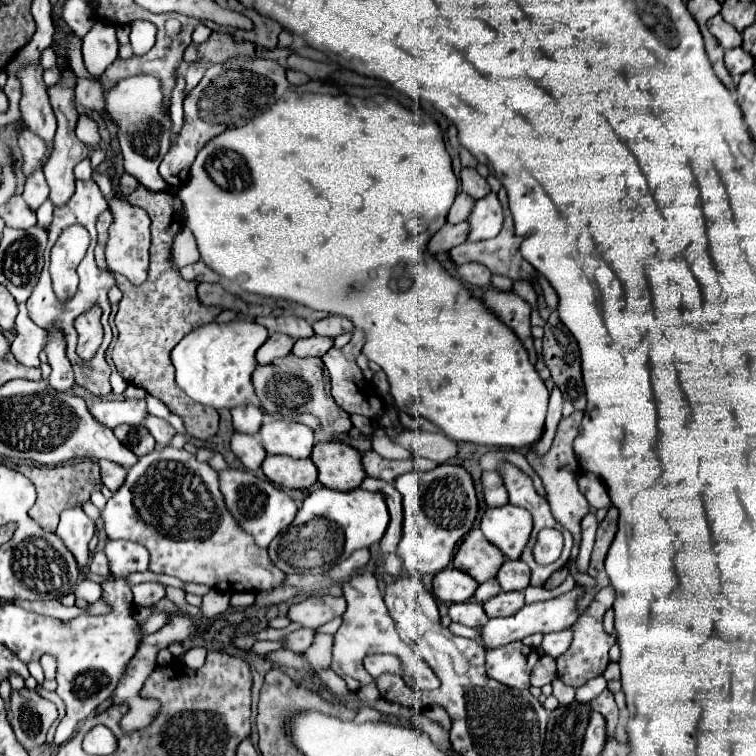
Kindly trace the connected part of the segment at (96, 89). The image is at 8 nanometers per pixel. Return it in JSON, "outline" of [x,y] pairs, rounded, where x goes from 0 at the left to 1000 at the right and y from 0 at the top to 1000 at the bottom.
{"outline":[[[99,101],[99,116],[97,116],[97,127],[99,127],[99,138],[110,140],[115,146],[136,146],[134,143],[134,111],[123,103],[104,103]]]}

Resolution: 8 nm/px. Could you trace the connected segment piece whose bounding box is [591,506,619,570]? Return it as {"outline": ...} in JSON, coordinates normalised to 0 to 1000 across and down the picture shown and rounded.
{"outline":[[[806,672],[803,683],[795,688],[792,693],[792,701],[790,701],[790,714],[787,714],[787,725],[784,725],[784,733],[782,733],[782,749],[787,754],[798,754],[800,751],[800,735],[806,730],[806,722],[813,712],[813,704],[816,704],[816,690],[819,690],[819,677],[816,672]]]}

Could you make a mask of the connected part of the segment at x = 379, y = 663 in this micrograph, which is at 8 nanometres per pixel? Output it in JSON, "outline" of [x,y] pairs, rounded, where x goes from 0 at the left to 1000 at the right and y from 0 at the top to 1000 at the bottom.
{"outline":[[[491,868],[496,873],[483,873],[483,886],[493,894],[493,897],[501,897],[504,892],[509,889],[522,889],[522,892],[530,892],[530,876],[528,873],[501,873],[507,868]]]}

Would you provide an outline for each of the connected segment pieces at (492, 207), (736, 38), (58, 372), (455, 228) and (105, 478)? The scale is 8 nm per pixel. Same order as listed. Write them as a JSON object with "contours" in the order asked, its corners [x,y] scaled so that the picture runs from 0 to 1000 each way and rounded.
{"contours":[[[[649,254],[642,262],[636,262],[628,270],[628,275],[626,275],[618,294],[623,296],[620,317],[655,315],[665,302],[665,275],[660,270],[657,257]]],[[[954,19],[943,21],[943,24],[935,29],[935,34],[938,34],[940,45],[951,53],[951,58],[954,58],[959,66],[980,61],[980,56],[983,56],[983,53],[980,53],[980,45],[978,45],[967,32],[962,32]]],[[[65,437],[62,439],[67,452],[60,458],[62,466],[62,479],[67,484],[67,497],[65,497],[65,508],[75,516],[75,519],[91,519],[99,511],[99,500],[97,500],[97,487],[86,471],[86,455],[83,455],[83,444],[78,437]]],[[[607,294],[607,296],[589,296],[567,320],[567,333],[570,336],[581,336],[581,333],[591,333],[599,325],[607,325],[618,317],[620,312],[620,296],[618,294]]],[[[131,608],[131,616],[134,616],[134,638],[147,648],[157,648],[160,640],[165,638],[165,630],[168,630],[168,622],[157,614],[149,614],[144,608]]]]}

